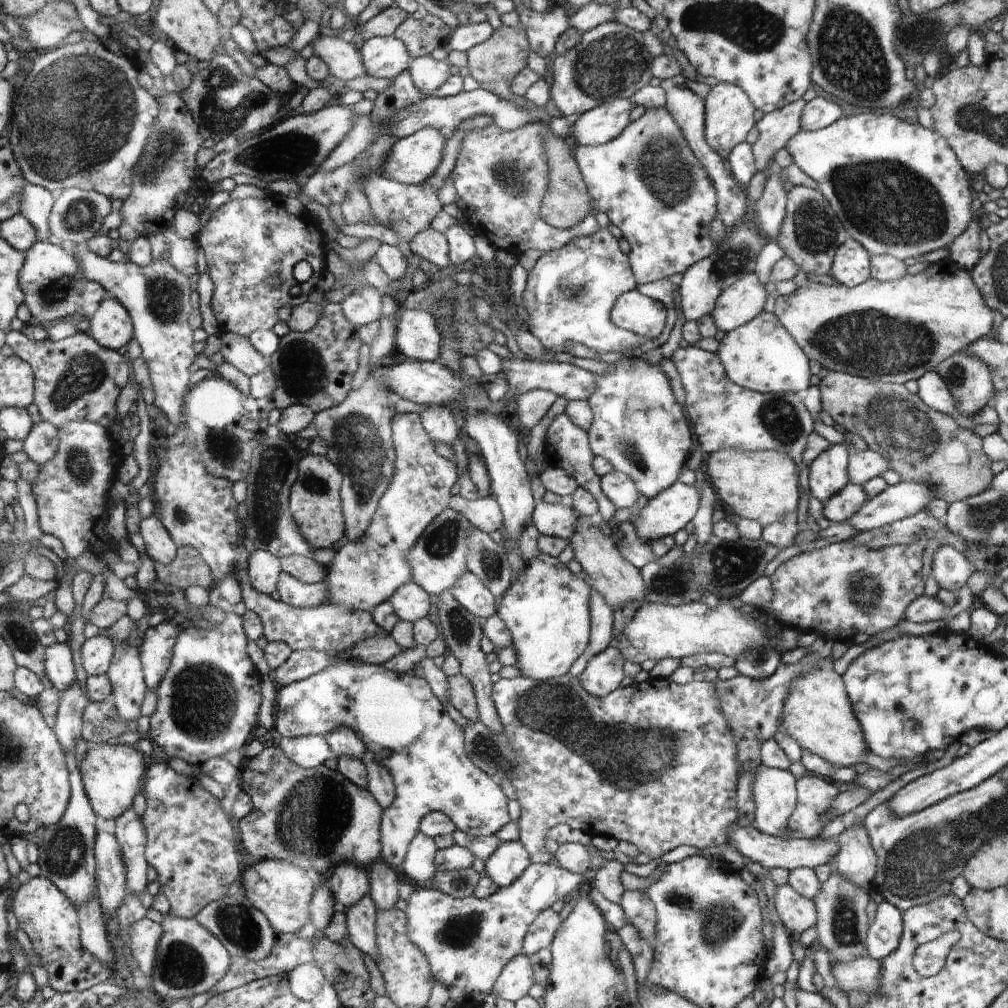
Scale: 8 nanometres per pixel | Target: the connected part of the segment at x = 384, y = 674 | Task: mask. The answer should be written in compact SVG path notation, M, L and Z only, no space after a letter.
M347 659L336 666L313 674L307 679L294 681L276 692L274 727L282 738L298 738L308 735L328 734L336 726L348 726L364 741L367 750L374 754L374 760L384 766L392 775L396 798L384 809L383 816L383 857L392 869L400 867L406 860L407 849L419 832L423 817L432 811L445 814L452 824L469 837L495 835L511 820L508 816L508 798L504 795L498 779L487 775L477 767L462 746L464 734L446 714L444 706L430 692L430 685L423 677L410 673L390 672L384 665L360 663Z

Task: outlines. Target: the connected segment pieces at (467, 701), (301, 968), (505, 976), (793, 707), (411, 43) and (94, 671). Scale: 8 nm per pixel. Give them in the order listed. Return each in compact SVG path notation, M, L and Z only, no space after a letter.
M461 672L447 677L448 702L464 716L469 722L476 722L478 718L478 707L475 690L472 683Z
M310 963L296 966L287 978L292 994L302 1001L311 1001L327 985L320 966Z
M522 953L518 957L512 958L500 973L495 982L495 989L492 990L492 996L515 1003L518 999L528 995L528 990L533 982L534 974L529 957Z
M832 657L818 660L818 666L792 682L786 705L783 707L782 725L799 745L836 767L865 766L866 753L870 751L863 741L864 731L856 718L851 699L848 698L843 677L834 670Z
M430 13L422 19L409 16L393 34L394 38L400 39L407 46L412 59L430 55L435 48L448 42L448 36L450 27Z
M92 637L82 648L83 666L89 676L109 674L115 656L116 641L112 637Z

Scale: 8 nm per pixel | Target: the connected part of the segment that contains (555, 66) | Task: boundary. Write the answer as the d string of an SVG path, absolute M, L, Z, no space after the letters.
M606 22L582 33L580 42L552 61L551 108L562 117L574 119L616 99L629 99L652 80L650 51L642 44L642 33L622 23Z

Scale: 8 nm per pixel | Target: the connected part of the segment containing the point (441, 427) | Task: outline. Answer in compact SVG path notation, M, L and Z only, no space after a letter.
M446 405L428 406L421 414L423 428L427 431L432 442L452 444L463 436L462 429L456 426L451 408Z

